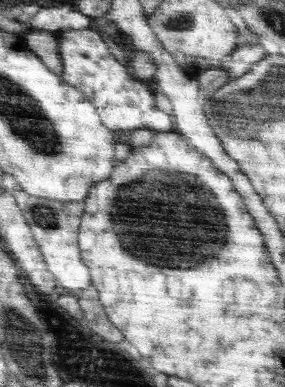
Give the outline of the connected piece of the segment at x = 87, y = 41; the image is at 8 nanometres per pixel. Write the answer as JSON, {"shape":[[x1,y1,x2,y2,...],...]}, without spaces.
{"shape":[[92,24,88,28,80,30,63,30,57,33,61,43,60,58,62,61,62,78,70,80,70,84,76,88,82,88,94,104,98,104,98,112,102,112,102,124,110,130,136,130,138,126,148,126,156,133,165,133,172,130,176,122,172,122,170,114,160,112,154,104,154,96,150,88,122,66,116,58,112,58,110,50,102,42,102,36,98,34,97,27]]}

